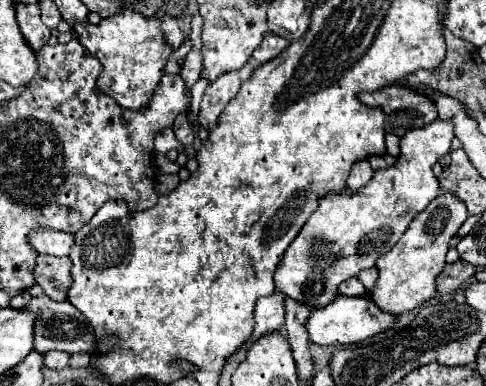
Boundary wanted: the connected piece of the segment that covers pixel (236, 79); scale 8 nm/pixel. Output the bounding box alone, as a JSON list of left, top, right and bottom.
[198,64,254,130]

